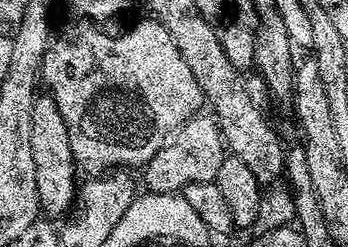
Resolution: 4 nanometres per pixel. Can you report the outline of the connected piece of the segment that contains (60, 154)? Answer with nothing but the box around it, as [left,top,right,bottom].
[30,93,78,217]

